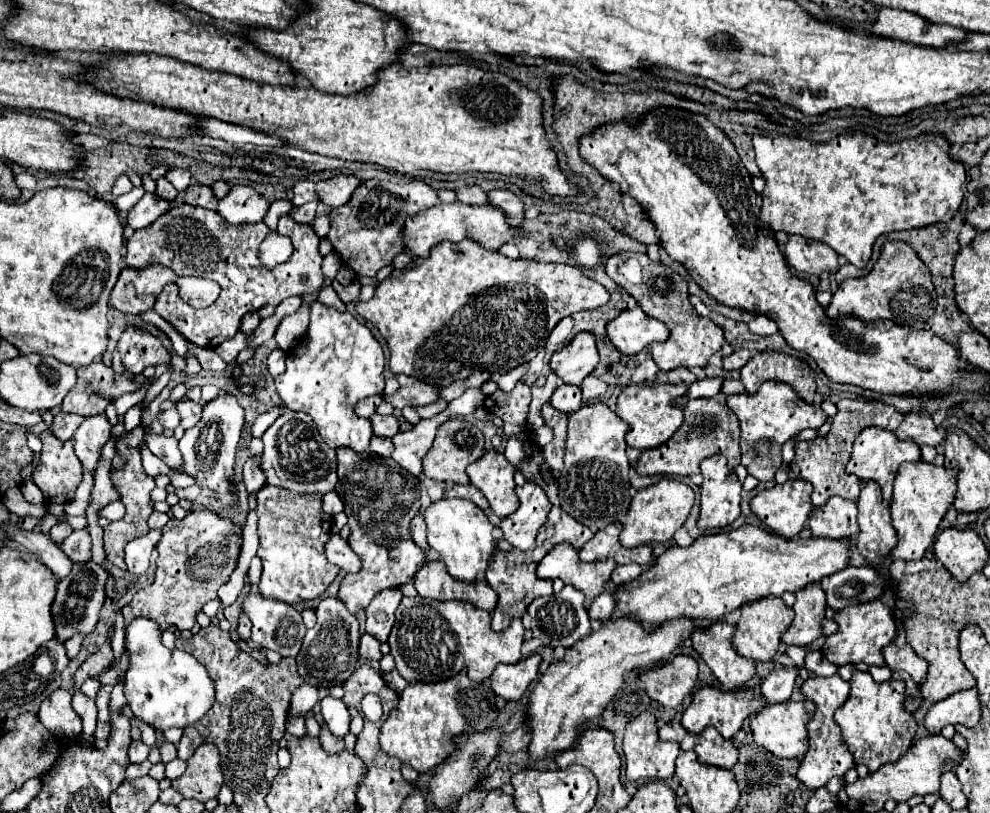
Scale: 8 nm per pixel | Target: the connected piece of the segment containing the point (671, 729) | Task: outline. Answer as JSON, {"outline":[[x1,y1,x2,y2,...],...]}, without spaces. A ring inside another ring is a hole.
{"outline":[[665,724,661,730,659,730,659,738,661,740,675,740,675,742,683,742,683,738,685,738,685,730,683,730,683,726,681,724]]}

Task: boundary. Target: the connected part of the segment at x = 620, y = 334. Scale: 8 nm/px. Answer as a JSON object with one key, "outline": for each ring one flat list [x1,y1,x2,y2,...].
{"outline":[[641,308,623,310,611,324,607,324,607,336,615,348,627,356,639,354,651,342,665,342,669,330,663,322,643,314]]}

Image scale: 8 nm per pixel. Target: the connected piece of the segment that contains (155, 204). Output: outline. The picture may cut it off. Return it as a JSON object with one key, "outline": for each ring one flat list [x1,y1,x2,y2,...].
{"outline":[[145,192,145,196,141,198,141,202,135,204,133,210,129,210,127,224,129,224,133,230,147,228,147,226,151,226,163,212,167,212,171,206,173,206,173,202,161,198,157,192]]}

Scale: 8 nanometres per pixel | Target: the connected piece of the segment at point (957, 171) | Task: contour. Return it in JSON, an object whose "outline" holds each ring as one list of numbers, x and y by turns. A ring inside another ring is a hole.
{"outline":[[755,130,753,146,757,154,755,162,767,180,761,194,761,226,825,242,857,268,863,268,869,262,877,236,893,230,949,222,963,202,967,170,963,162,951,158,951,144,943,134,921,134,913,138,913,144,909,146,903,142,879,142,863,132,839,134,829,142,811,142,801,136,763,134]]}

